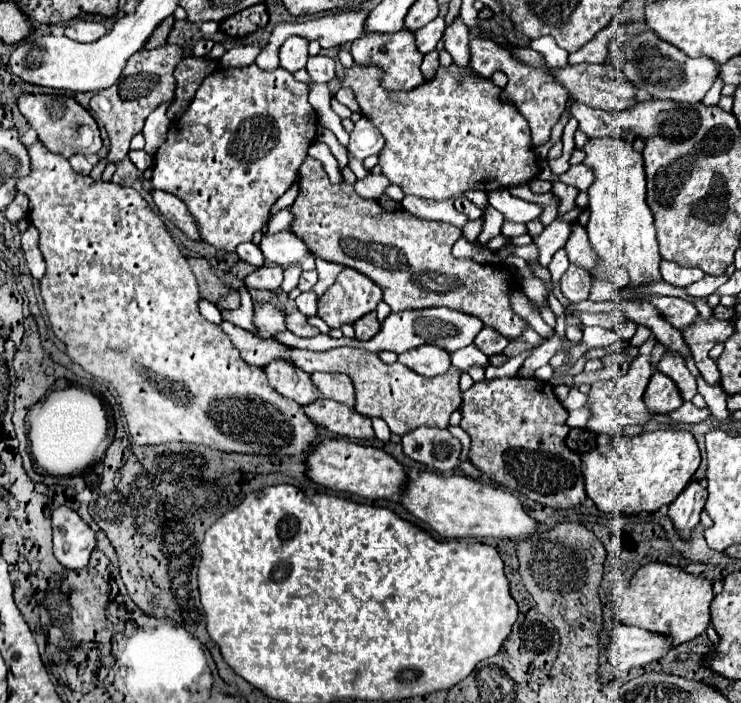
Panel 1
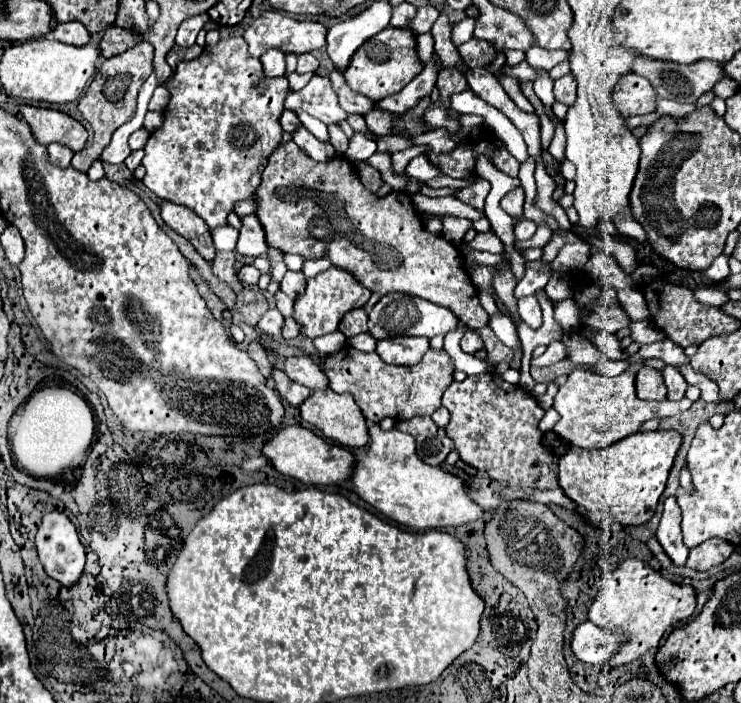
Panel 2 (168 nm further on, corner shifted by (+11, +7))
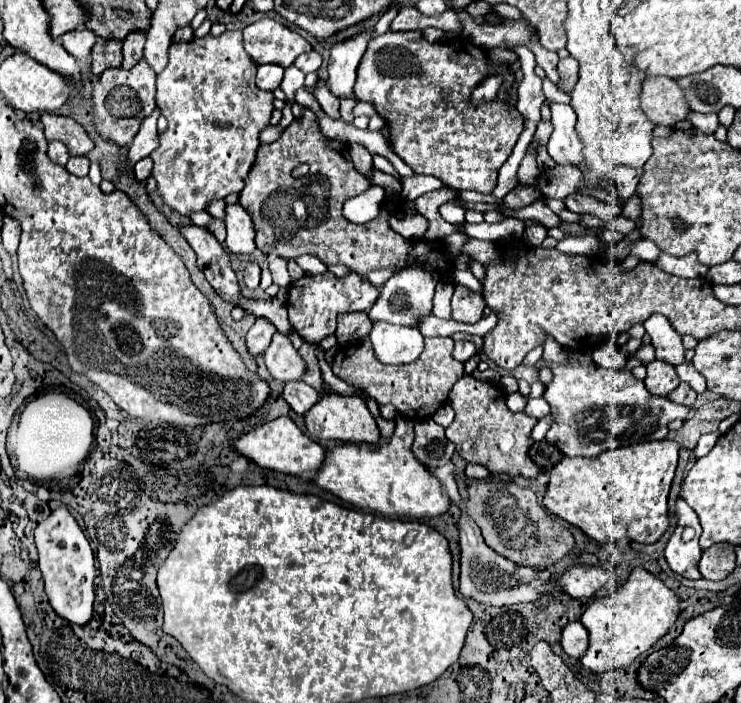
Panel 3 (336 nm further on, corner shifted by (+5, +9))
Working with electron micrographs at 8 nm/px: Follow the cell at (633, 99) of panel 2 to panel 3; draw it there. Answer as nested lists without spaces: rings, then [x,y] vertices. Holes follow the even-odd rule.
[[[646,77],[642,81],[640,107],[656,125],[674,125],[690,111],[682,89],[670,77]]]

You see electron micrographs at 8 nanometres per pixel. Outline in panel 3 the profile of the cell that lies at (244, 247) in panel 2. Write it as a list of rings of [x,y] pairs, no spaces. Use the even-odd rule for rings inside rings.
[[[228,205],[224,219],[228,237],[226,247],[232,253],[254,253],[256,251],[256,229],[250,213],[242,205]]]

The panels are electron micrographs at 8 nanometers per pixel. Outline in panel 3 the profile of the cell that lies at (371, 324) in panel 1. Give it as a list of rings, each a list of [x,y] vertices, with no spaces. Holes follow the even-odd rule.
[[[344,313],[338,317],[336,337],[340,345],[364,339],[368,337],[370,331],[372,331],[372,321],[368,313]]]

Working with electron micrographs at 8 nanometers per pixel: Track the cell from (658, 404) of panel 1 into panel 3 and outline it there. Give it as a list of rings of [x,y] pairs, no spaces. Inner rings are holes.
[[[652,361],[648,365],[648,375],[646,375],[644,383],[652,395],[668,397],[670,391],[674,391],[678,387],[680,379],[674,371],[674,365],[668,365],[664,361]]]

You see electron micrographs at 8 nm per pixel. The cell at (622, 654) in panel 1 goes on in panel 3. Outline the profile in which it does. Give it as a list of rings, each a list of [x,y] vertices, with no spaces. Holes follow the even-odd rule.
[[[580,621],[568,623],[562,631],[562,649],[570,655],[580,659],[588,649],[588,631]]]

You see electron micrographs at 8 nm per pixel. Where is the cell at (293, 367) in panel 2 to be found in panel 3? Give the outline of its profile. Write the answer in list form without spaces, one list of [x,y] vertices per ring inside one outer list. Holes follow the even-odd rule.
[[[282,333],[274,335],[270,347],[264,351],[264,361],[270,375],[278,381],[300,381],[306,373],[306,361]]]

